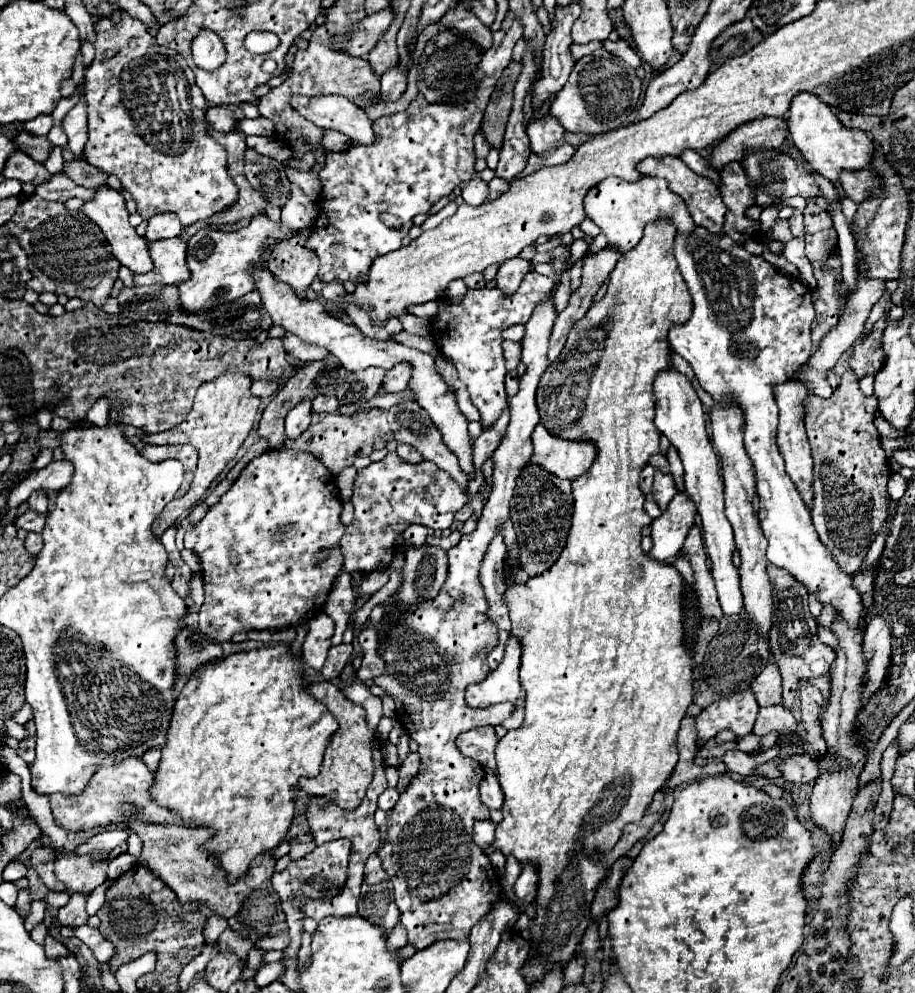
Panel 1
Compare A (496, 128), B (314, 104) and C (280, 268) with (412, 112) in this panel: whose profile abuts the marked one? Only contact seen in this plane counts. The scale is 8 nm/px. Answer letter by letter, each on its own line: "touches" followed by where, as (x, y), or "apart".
A: touches (490, 95)
B: touches (358, 141)
C: touches (314, 252)

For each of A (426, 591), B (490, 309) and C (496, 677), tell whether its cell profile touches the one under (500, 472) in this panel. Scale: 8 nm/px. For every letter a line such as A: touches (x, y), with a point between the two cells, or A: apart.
A: touches (440, 587)
B: touches (536, 307)
C: touches (484, 704)

